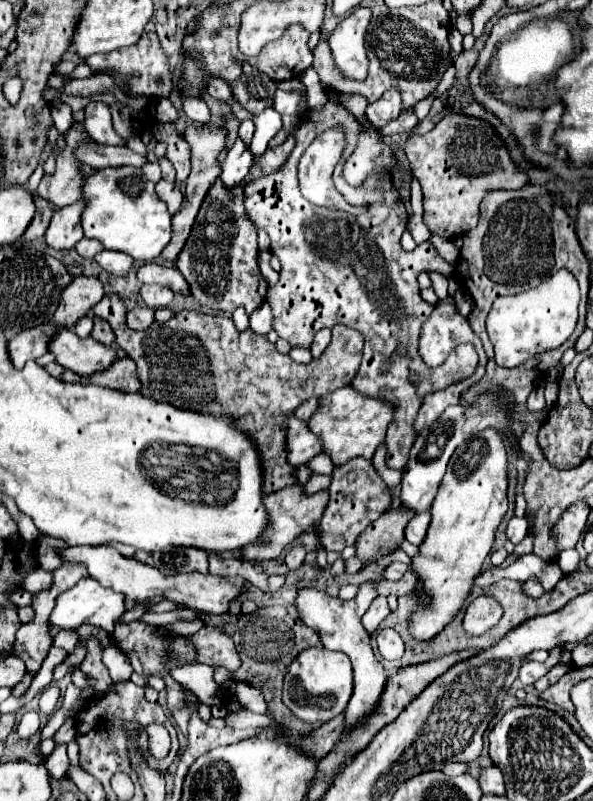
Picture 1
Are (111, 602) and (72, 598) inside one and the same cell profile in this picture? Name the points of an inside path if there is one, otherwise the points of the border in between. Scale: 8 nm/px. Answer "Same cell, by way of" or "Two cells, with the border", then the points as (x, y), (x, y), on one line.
Same cell, by way of (96, 602)

